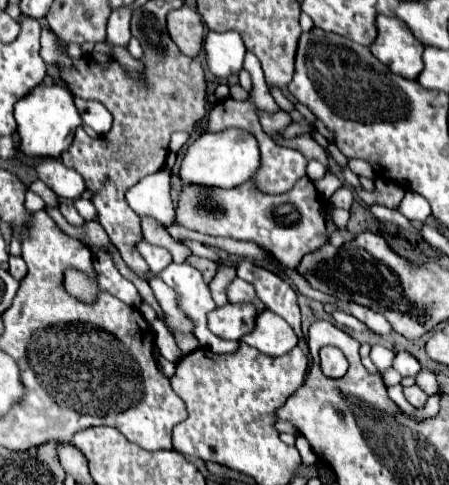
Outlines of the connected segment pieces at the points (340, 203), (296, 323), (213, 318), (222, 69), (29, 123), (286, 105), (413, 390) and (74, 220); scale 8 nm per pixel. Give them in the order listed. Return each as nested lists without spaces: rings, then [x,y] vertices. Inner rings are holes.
[[[342,187],[338,189],[332,197],[330,197],[332,205],[334,207],[340,207],[340,209],[350,209],[352,203],[354,203],[354,191],[350,187]]]
[[[246,259],[238,261],[236,275],[240,279],[248,281],[256,289],[256,295],[260,297],[260,301],[264,301],[264,305],[270,311],[280,315],[294,329],[298,339],[304,337],[302,323],[300,323],[298,299],[296,299],[296,293],[288,281],[284,281],[276,273],[272,273],[264,267],[258,267],[256,263],[250,263]]]
[[[226,303],[208,313],[208,327],[220,339],[240,341],[256,327],[260,311],[252,303]]]
[[[210,31],[204,41],[204,51],[208,59],[208,69],[216,77],[230,77],[232,73],[238,73],[244,65],[246,47],[240,33],[236,31]]]
[[[40,85],[16,103],[14,117],[18,123],[20,151],[28,157],[60,157],[72,143],[74,129],[82,123],[74,105],[74,95],[64,85]]]
[[[273,87],[272,89],[270,89],[270,93],[274,97],[274,100],[276,101],[281,110],[294,110],[292,101],[288,99],[280,89],[278,89],[277,87]]]
[[[412,385],[412,387],[404,387],[404,395],[406,399],[414,405],[414,407],[422,407],[428,399],[428,395],[418,387],[418,385]]]
[[[60,203],[60,213],[64,215],[64,219],[70,223],[70,225],[74,225],[74,227],[82,227],[86,221],[84,221],[84,217],[76,211],[76,207],[70,203]]]

